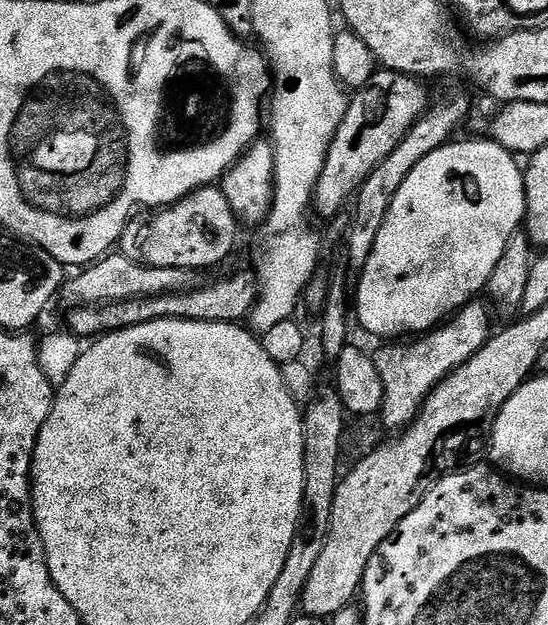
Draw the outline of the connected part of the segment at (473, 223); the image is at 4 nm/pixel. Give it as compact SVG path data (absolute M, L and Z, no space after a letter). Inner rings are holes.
M472 139L469 143L456 143L449 141L444 146L439 147L430 157L422 157L418 165L414 165L414 173L402 181L402 189L398 189L398 197L394 197L392 211L386 213L386 221L382 225L382 230L378 233L378 241L374 241L374 253L370 253L370 261L366 261L364 270L359 272L360 284L354 287L354 319L361 323L372 335L385 335L385 340L392 341L397 337L419 337L429 331L436 330L445 321L452 318L456 312L473 302L476 295L485 290L494 273L494 268L498 266L498 261L502 258L502 253L506 253L506 247L510 241L524 226L524 215L526 209L526 189L524 188L524 173L517 156L512 152L502 149L497 143L484 139Z

